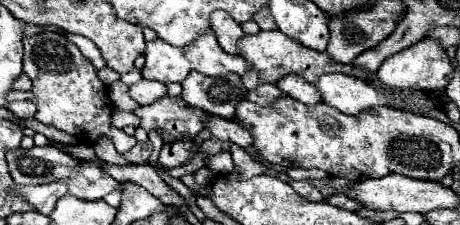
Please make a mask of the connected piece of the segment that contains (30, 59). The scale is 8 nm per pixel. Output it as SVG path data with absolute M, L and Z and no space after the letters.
M42 31L22 39L24 43L24 73L32 81L30 93L34 95L34 105L38 107L36 119L44 125L54 125L56 129L82 137L86 145L94 145L100 137L112 139L118 153L126 153L137 143L134 136L126 135L112 123L112 101L108 99L108 87L98 79L98 71L92 63L70 43L64 35Z

